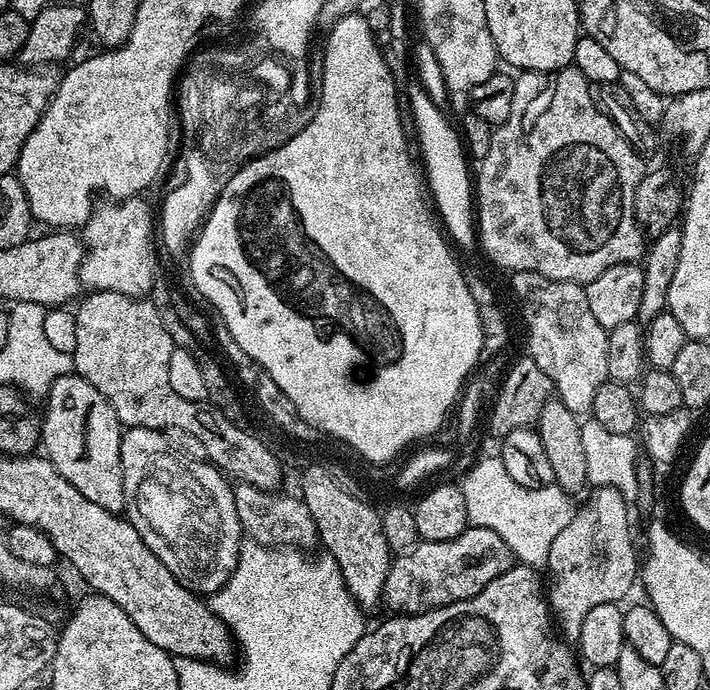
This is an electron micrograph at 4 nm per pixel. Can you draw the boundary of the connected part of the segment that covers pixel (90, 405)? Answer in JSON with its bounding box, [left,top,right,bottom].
[42,374,126,513]

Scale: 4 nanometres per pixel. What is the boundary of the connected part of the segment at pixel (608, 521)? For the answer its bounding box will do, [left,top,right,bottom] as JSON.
[546,487,638,642]

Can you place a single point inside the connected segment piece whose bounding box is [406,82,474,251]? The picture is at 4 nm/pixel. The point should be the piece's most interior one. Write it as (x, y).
(442, 149)

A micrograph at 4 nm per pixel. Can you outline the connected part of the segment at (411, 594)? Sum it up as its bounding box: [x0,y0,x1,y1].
[383,526,513,616]

